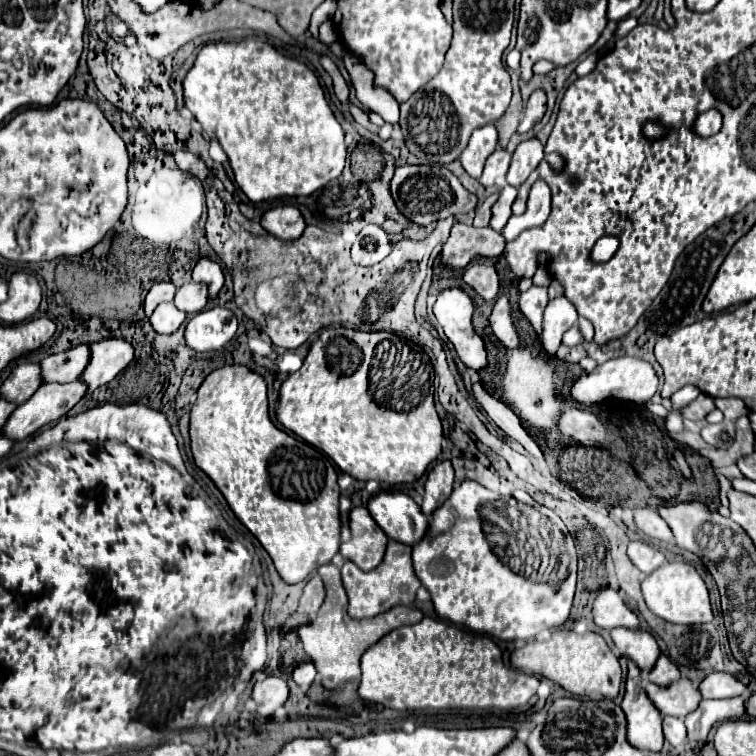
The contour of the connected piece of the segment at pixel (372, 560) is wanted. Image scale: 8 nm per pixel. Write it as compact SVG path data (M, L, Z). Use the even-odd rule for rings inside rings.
M358 506L350 512L350 530L352 538L340 546L340 554L362 570L376 568L382 562L388 542L382 528L374 522L366 508Z

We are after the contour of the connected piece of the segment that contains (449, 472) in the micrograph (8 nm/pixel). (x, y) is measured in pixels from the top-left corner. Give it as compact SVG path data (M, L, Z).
M444 460L444 462L436 464L428 474L422 512L426 516L432 516L432 512L448 500L452 490L454 490L454 468L452 468L450 460Z

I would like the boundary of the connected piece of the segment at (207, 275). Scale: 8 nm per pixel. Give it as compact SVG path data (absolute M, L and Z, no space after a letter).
M208 258L198 260L198 264L192 270L192 280L194 282L204 282L208 286L208 300L216 298L216 294L224 286L224 274L222 274L220 264L216 264Z

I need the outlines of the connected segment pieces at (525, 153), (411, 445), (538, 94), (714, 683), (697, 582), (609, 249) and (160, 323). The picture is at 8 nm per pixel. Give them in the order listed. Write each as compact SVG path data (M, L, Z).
M528 138L524 142L518 144L518 148L512 154L512 164L508 170L508 184L514 188L520 188L524 184L524 180L530 176L530 172L540 164L540 160L544 158L544 150L542 150L542 142L538 138Z
M326 328L310 346L302 368L280 388L280 424L324 450L342 472L356 480L406 484L418 480L442 450L442 424L434 408L434 368L418 342L390 332Z
M538 88L530 94L530 98L526 102L526 118L522 118L522 122L518 126L518 132L522 134L522 132L532 130L532 126L542 120L544 112L546 112L546 94L544 94L544 90Z
M712 672L698 686L702 698L734 698L742 696L744 690L746 686L728 672Z
M666 562L656 568L652 574L646 576L642 582L642 594L646 606L658 618L672 622L672 624L704 624L712 622L712 608L708 600L708 590L700 574L694 570L692 564L686 562Z
M606 236L606 238L600 238L592 250L592 258L596 262L604 262L604 260L610 260L610 256L614 256L614 250L618 248L618 240L614 236Z
M172 302L160 304L150 316L150 324L158 334L172 334L186 320L186 314L180 312Z

